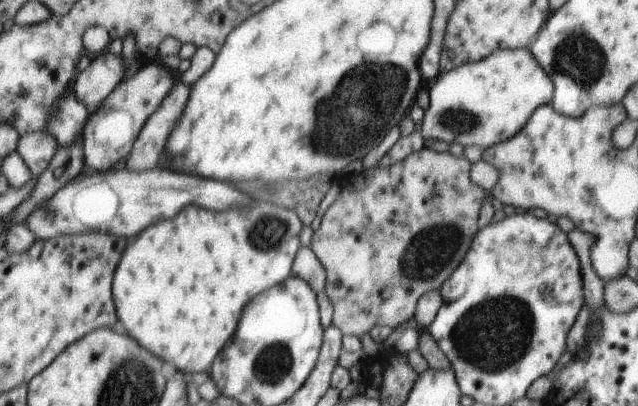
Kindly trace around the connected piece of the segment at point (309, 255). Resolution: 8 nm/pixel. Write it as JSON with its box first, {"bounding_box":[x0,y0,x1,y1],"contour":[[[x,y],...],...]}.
{"bounding_box":[292,246,326,294],"contour":[[[300,246],[292,263],[292,275],[304,279],[316,294],[324,291],[326,273],[311,248]]]}

